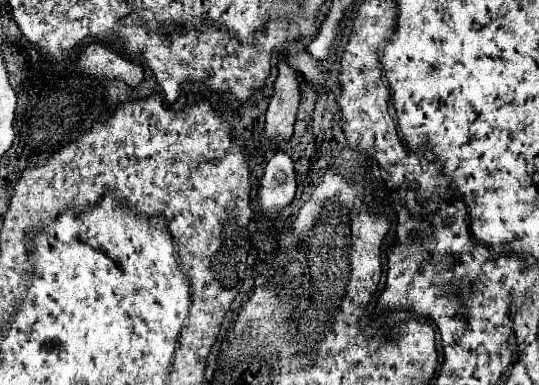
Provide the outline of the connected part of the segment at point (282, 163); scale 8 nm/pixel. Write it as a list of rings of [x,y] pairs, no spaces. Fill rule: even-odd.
[[[276,151],[276,155],[268,161],[264,169],[264,177],[260,181],[260,207],[266,215],[274,215],[292,203],[296,191],[296,175],[294,163],[284,151]]]

